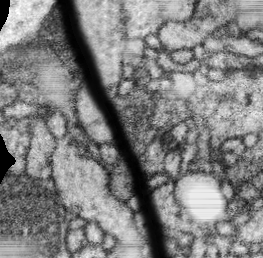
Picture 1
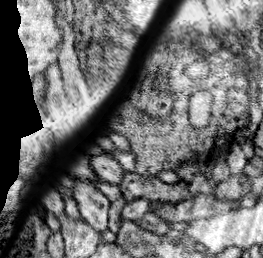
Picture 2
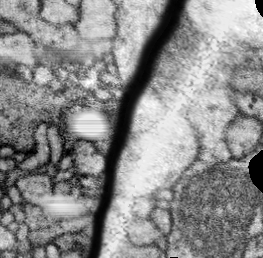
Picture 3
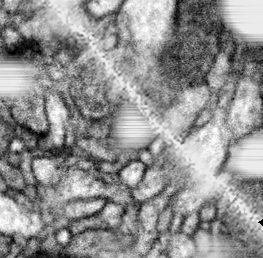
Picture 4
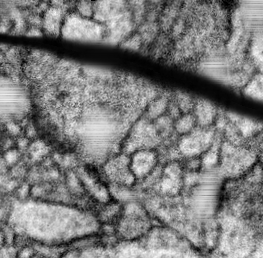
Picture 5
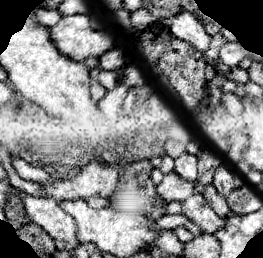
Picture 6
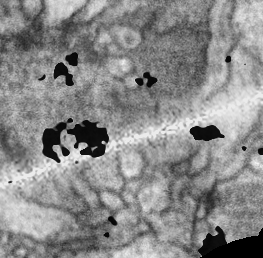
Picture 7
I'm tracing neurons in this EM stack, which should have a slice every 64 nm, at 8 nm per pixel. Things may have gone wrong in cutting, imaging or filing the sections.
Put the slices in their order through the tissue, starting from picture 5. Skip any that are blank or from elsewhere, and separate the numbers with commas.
5, 7, 2, 6, 4, 3, 1

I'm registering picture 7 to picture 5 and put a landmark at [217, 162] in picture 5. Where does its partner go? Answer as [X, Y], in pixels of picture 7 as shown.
[207, 165]

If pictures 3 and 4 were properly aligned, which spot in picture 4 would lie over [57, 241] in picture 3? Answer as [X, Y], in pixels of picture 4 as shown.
[69, 224]

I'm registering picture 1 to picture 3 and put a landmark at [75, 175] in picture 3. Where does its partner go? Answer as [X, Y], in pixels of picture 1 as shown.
[157, 177]

